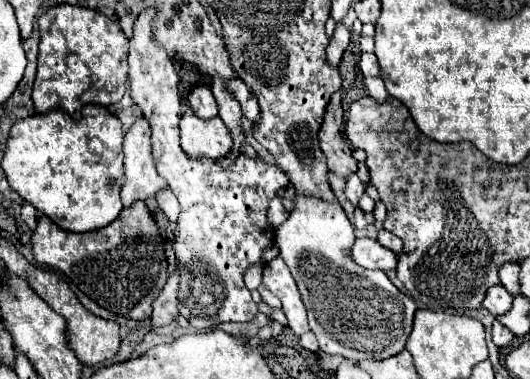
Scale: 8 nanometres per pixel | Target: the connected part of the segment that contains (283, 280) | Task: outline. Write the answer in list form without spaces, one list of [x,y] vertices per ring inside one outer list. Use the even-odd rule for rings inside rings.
[[[281,256],[273,258],[271,262],[265,264],[263,268],[263,282],[265,288],[269,288],[269,292],[273,292],[281,304],[283,304],[283,312],[289,320],[289,328],[293,330],[295,336],[301,336],[309,330],[307,326],[307,314],[305,314],[305,306],[301,306],[301,296],[299,290],[293,282],[291,272],[287,270],[285,262]]]

